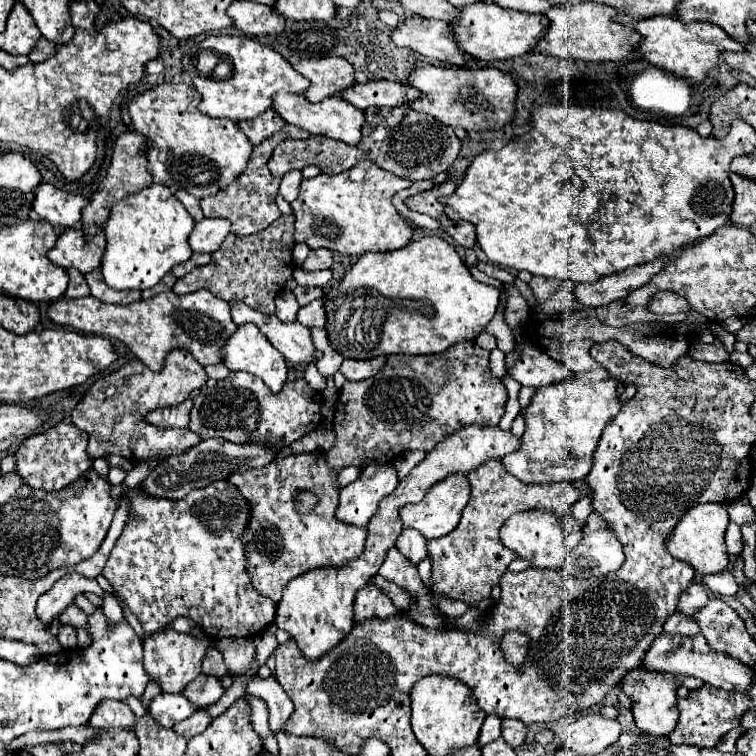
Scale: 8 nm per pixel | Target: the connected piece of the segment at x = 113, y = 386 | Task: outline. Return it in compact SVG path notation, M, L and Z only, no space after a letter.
M170 350L166 366L160 372L148 370L140 360L124 364L118 372L100 378L82 398L72 412L72 424L90 436L88 454L92 460L106 454L118 454L130 462L146 460L152 456L184 454L190 446L200 442L198 434L190 430L166 430L144 422L144 416L156 408L176 406L188 398L192 390L202 388L208 376L204 368L186 354L186 350Z

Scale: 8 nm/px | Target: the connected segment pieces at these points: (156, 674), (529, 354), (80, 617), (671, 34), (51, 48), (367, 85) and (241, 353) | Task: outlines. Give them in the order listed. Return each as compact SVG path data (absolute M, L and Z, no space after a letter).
M160 630L156 634L146 636L144 640L144 668L152 680L160 682L166 692L182 692L188 682L192 682L200 674L200 664L204 652L208 648L208 640L194 638L190 634L180 634L176 630Z
M528 342L520 344L518 360L508 370L508 374L522 386L532 386L532 388L548 386L552 382L568 378L568 370L566 366L562 366L562 362L550 358L548 354L544 354L542 350L538 350L534 344Z
M70 604L70 608L66 608L60 616L58 616L58 622L64 624L72 624L72 626L78 626L78 628L84 628L86 626L86 614L76 606L76 604Z
M654 16L634 22L634 30L642 34L642 44L638 44L638 52L642 54L644 60L678 78L686 78L688 82L702 82L710 70L716 70L720 54L724 50L732 52L744 50L744 44L734 42L726 32L722 32L718 26L710 22L684 24L674 16Z
M42 36L42 38L36 42L36 46L32 48L32 52L28 54L28 58L30 58L32 62L44 62L44 60L52 58L54 52L56 52L56 44L54 44L54 42L48 42L48 38Z
M356 82L350 90L342 90L340 94L346 102L352 106L366 110L370 106L402 106L420 96L420 92L412 86L400 84L400 82Z
M254 324L238 326L238 330L230 336L230 342L226 342L226 346L222 348L222 364L228 370L242 370L242 372L262 378L264 384L274 394L278 394L282 390L282 386L286 384L286 378L288 378L288 368L286 368L284 356L262 336L262 332Z

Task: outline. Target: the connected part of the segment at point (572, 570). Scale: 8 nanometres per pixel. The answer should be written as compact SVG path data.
M610 530L586 532L582 542L568 554L564 570L574 578L602 578L624 564L622 544Z

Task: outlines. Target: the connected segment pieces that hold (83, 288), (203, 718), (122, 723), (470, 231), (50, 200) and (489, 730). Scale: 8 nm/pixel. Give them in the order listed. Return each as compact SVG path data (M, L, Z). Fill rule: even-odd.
M68 270L68 276L70 276L70 284L68 284L68 290L66 290L64 296L76 298L76 296L86 296L86 294L90 294L84 276L82 276L78 270Z
M200 708L198 714L192 714L190 718L178 722L178 726L174 724L174 730L176 730L180 736L184 736L184 738L192 738L192 736L204 732L210 722L212 722L212 716L206 712L206 708Z
M104 700L92 714L90 726L92 728L126 728L134 730L136 716L130 710L126 702L116 702L116 700Z
M458 220L458 222L450 222L450 226L444 226L446 232L464 248L472 248L476 244L476 230L474 224L466 222L466 220Z
M48 182L38 184L38 190L34 190L34 206L32 210L50 224L56 226L76 226L82 218L82 208L88 204L86 198L60 190Z
M490 714L490 716L486 716L486 720L484 720L482 728L480 728L478 744L484 746L484 744L488 744L488 742L492 742L496 738L500 738L500 718Z

